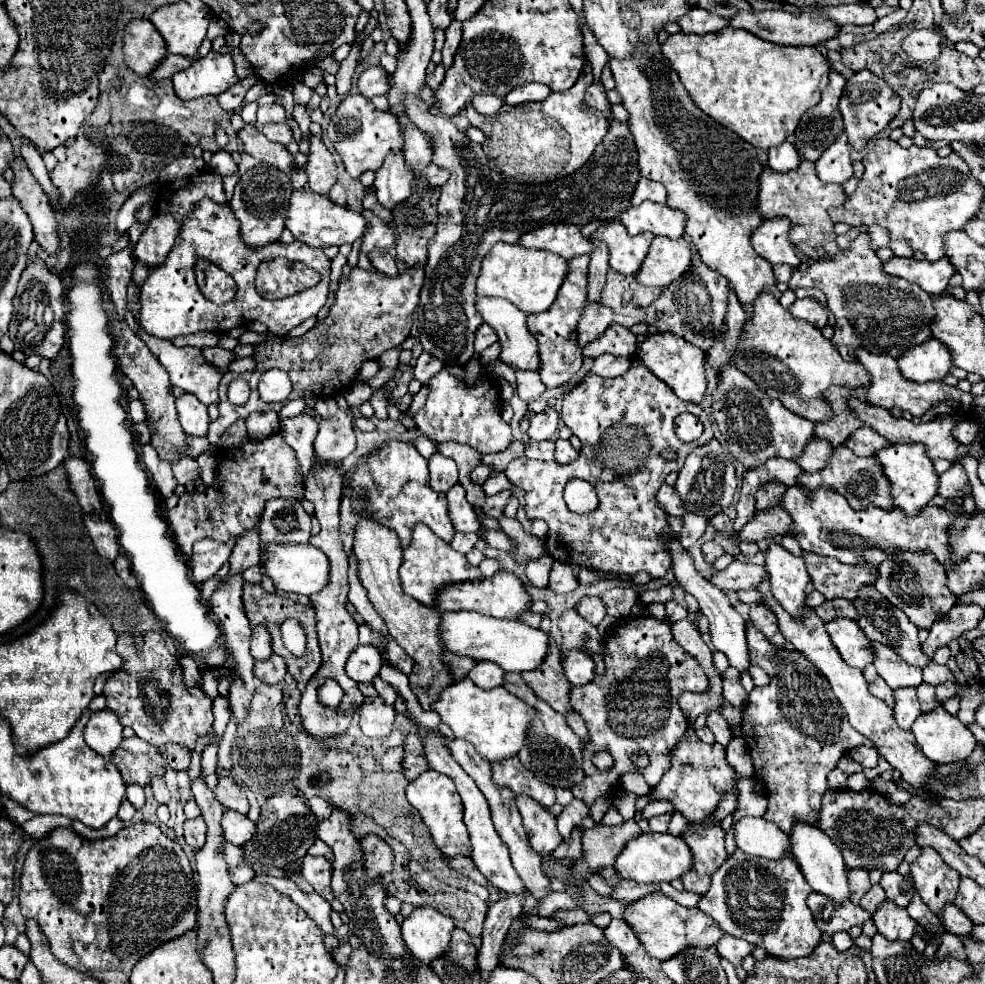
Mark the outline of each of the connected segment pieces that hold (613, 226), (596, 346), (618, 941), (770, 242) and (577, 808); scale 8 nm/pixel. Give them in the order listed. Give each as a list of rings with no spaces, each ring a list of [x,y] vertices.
[[[614,220],[606,226],[600,226],[594,234],[594,240],[602,240],[610,248],[610,266],[628,276],[636,274],[648,254],[648,248],[654,240],[654,234],[644,232],[638,236],[630,236],[620,220]]]
[[[610,324],[610,328],[606,328],[606,332],[602,336],[592,340],[582,350],[584,356],[592,356],[592,358],[606,354],[606,352],[616,354],[616,356],[624,356],[624,358],[634,356],[636,354],[636,336],[620,324]]]
[[[612,920],[610,926],[604,930],[606,938],[612,946],[616,946],[624,956],[632,954],[636,948],[640,948],[638,936],[632,932],[632,926],[624,920]]]
[[[786,218],[764,220],[762,226],[754,230],[752,236],[754,250],[770,264],[790,264],[792,268],[798,268],[800,258],[790,240],[790,228],[792,222]]]
[[[574,798],[574,800],[564,808],[564,812],[558,816],[558,830],[560,830],[562,838],[568,840],[570,834],[572,834],[572,830],[574,830],[576,826],[580,826],[586,816],[590,816],[590,808],[588,808],[582,800]]]

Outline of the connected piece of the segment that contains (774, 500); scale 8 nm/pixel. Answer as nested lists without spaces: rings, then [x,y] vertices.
[[[766,484],[766,488],[760,488],[756,492],[756,510],[768,510],[774,508],[782,502],[786,488],[782,488],[780,484]]]

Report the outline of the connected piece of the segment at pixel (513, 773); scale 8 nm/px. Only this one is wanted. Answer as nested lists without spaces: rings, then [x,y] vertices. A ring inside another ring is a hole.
[[[510,756],[508,760],[494,762],[492,764],[492,778],[500,786],[508,786],[514,796],[526,794],[532,796],[536,802],[542,802],[542,806],[552,806],[556,802],[554,788],[550,784],[542,784],[524,768],[518,756]]]

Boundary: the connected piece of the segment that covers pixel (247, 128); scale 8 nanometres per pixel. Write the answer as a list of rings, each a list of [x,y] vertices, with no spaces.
[[[244,124],[244,128],[238,132],[240,142],[244,144],[244,150],[256,158],[258,162],[282,168],[282,172],[290,174],[296,166],[292,164],[292,154],[286,150],[286,146],[270,142],[254,124]]]

